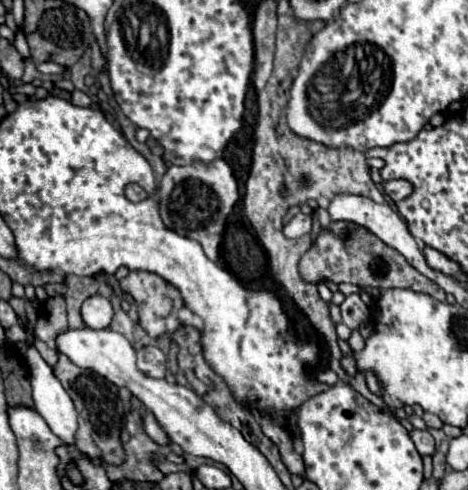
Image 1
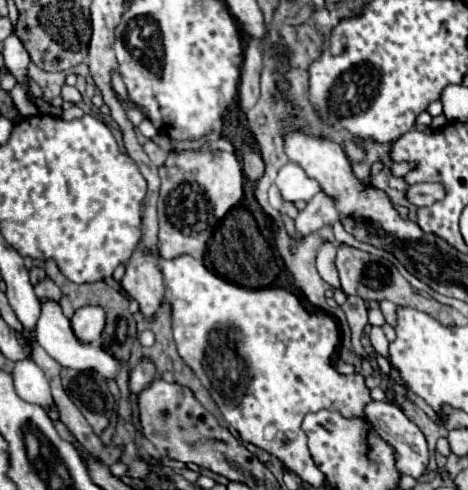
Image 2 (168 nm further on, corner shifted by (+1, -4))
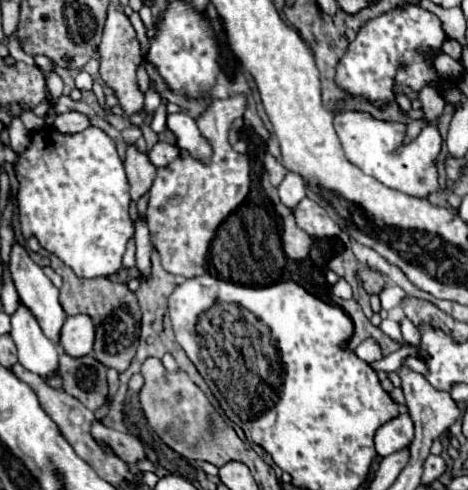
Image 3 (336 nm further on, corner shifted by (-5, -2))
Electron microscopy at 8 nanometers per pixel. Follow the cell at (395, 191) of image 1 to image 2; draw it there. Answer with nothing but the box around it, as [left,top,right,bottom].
[407,183,445,207]

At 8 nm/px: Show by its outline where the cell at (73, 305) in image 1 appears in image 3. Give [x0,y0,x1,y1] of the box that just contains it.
[51,255,141,373]

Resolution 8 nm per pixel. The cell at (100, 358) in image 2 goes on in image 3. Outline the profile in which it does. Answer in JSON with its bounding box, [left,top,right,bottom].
[9,241,65,343]

